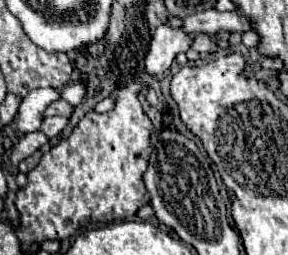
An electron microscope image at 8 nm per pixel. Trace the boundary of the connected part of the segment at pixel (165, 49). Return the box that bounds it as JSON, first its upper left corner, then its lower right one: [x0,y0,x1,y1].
[146,24,194,76]

